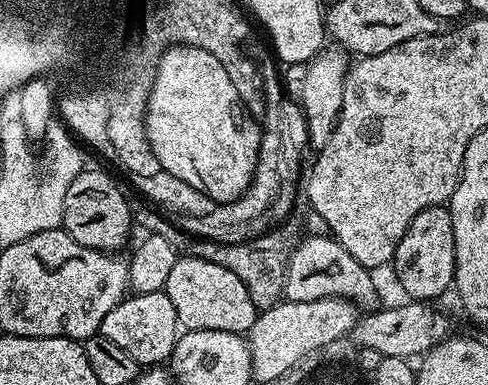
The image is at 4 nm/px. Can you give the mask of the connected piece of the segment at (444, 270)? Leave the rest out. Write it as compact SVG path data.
M448 207L428 208L423 210L407 226L407 234L399 242L391 261L391 268L397 271L397 280L406 292L408 299L413 302L433 302L436 296L441 296L445 291L450 291L455 274L455 230L451 226Z

